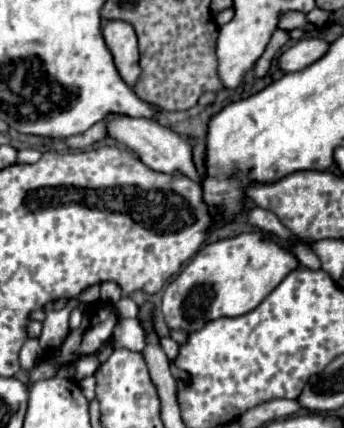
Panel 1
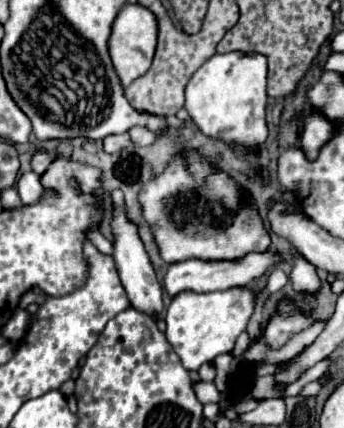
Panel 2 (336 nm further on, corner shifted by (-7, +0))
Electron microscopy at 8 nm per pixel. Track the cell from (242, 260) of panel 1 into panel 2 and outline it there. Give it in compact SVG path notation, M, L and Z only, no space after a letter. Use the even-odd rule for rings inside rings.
M231 287L213 293L181 291L173 297L167 309L167 341L173 345L183 367L197 371L203 363L213 361L221 353L231 353L239 333L247 329L247 323L255 311L255 293L247 287Z

